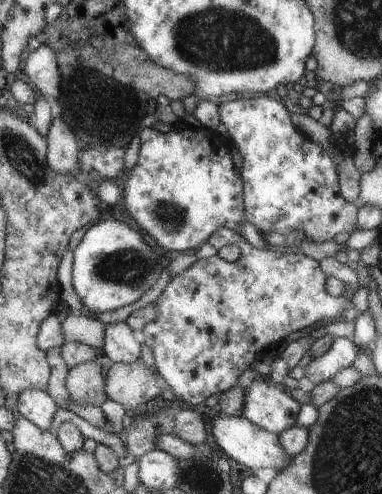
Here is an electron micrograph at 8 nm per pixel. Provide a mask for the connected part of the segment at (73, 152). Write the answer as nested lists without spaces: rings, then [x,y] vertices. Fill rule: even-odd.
[[[54,112],[53,119],[44,137],[47,142],[45,163],[56,174],[76,175],[78,172],[79,150],[74,135],[63,125]]]

